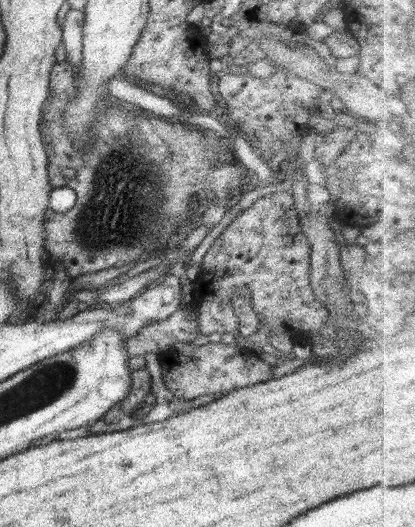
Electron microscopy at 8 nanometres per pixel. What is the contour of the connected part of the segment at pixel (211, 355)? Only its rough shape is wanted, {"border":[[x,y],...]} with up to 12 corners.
{"border":[[226,343],[161,353],[162,380],[192,400],[272,378],[272,364]]}

